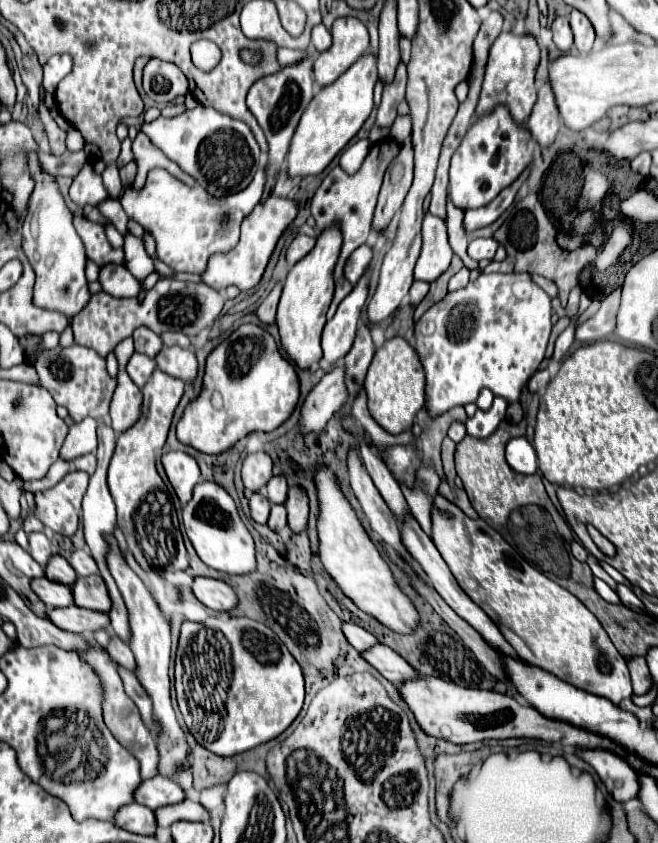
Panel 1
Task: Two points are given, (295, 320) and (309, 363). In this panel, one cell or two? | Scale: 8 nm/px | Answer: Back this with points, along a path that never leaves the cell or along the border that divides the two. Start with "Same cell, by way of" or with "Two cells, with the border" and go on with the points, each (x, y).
Same cell, by way of (297, 339)

